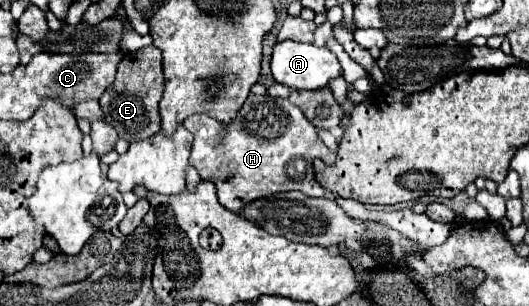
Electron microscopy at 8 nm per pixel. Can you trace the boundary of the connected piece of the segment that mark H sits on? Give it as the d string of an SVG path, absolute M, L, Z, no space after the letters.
M249 94L237 120L233 120L225 134L221 122L207 114L189 116L183 126L195 136L189 158L191 166L199 172L201 180L209 180L217 186L219 202L231 212L241 212L243 206L253 200L289 190L299 190L313 198L337 198L333 192L321 188L313 176L313 160L319 158L325 164L333 164L335 154L321 142L317 128L313 128L303 112L289 100L269 94Z

